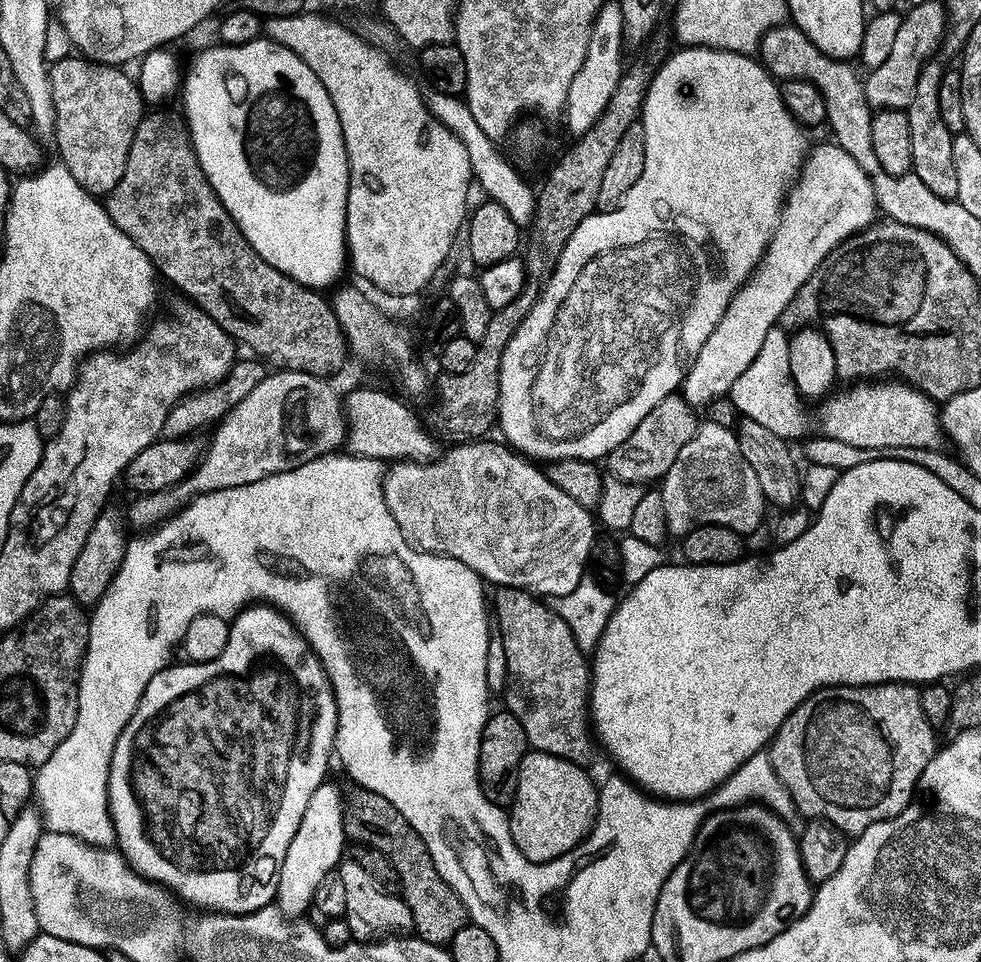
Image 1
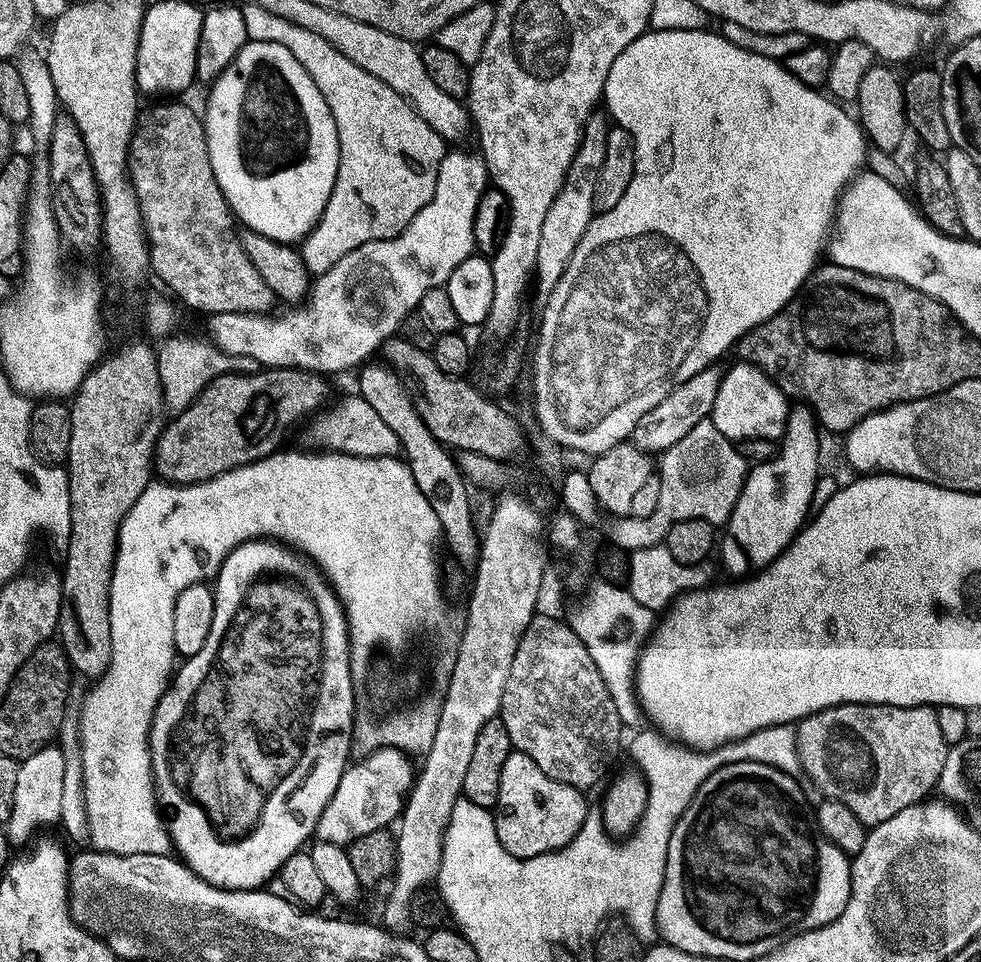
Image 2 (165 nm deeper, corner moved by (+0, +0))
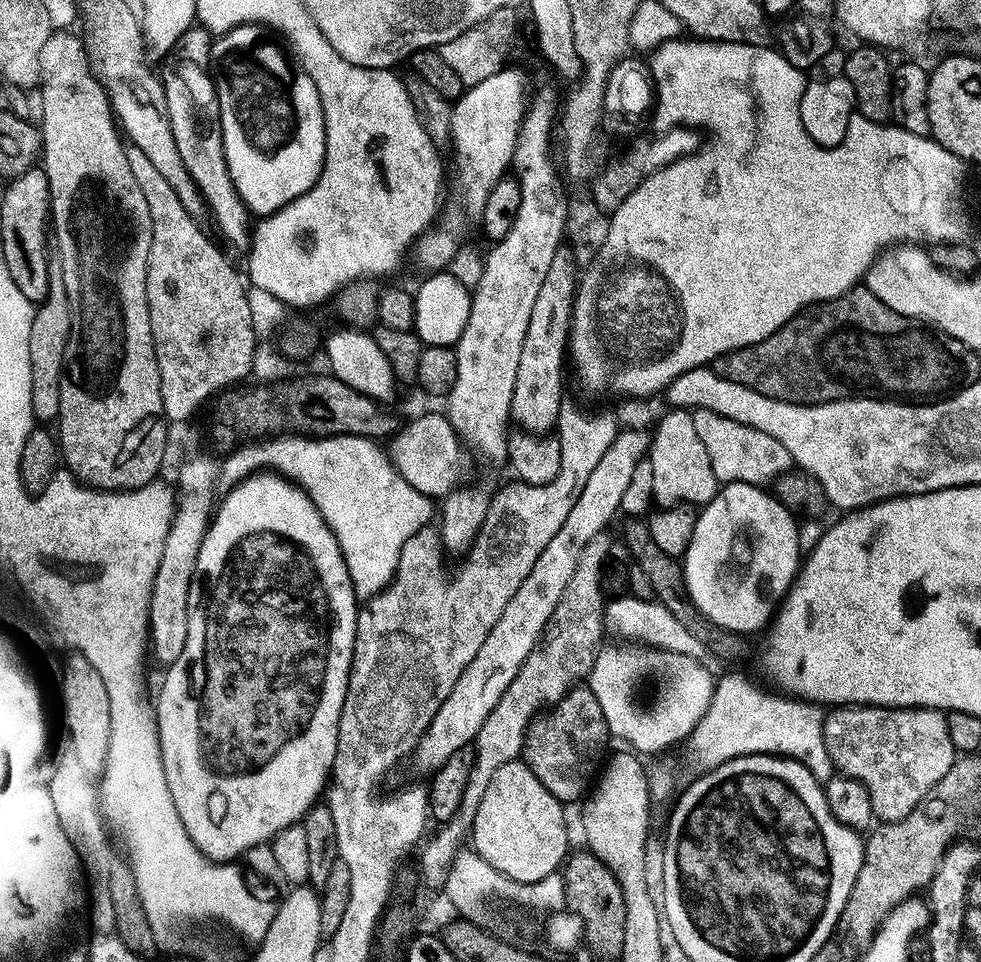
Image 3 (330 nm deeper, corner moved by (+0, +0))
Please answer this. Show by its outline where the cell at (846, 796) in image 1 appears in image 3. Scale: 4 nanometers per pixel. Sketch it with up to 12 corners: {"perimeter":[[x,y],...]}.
{"perimeter":[[836,706],[826,754],[877,821],[958,758],[935,708]]}

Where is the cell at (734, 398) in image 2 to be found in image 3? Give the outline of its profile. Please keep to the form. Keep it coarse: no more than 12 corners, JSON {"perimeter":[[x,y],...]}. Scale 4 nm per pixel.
{"perimeter":[[701,408],[694,430],[717,481],[768,486],[793,467],[786,446]]}

